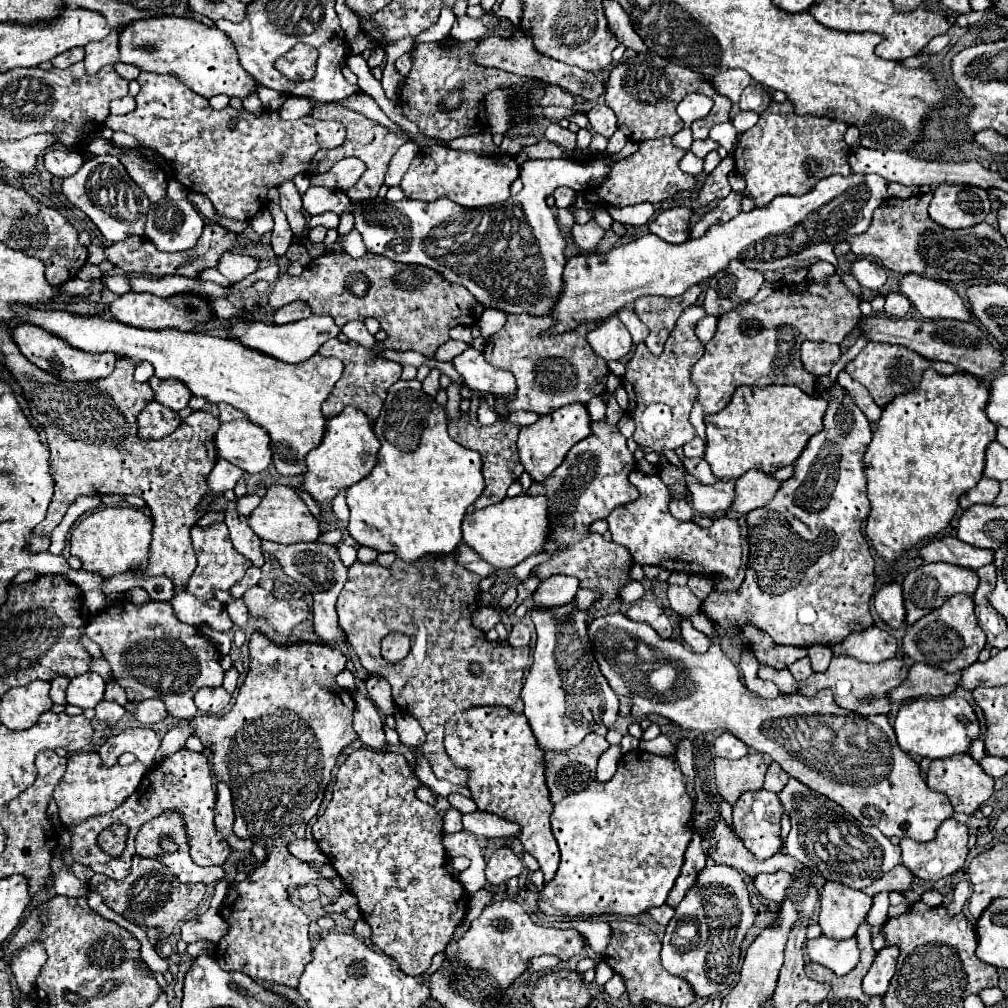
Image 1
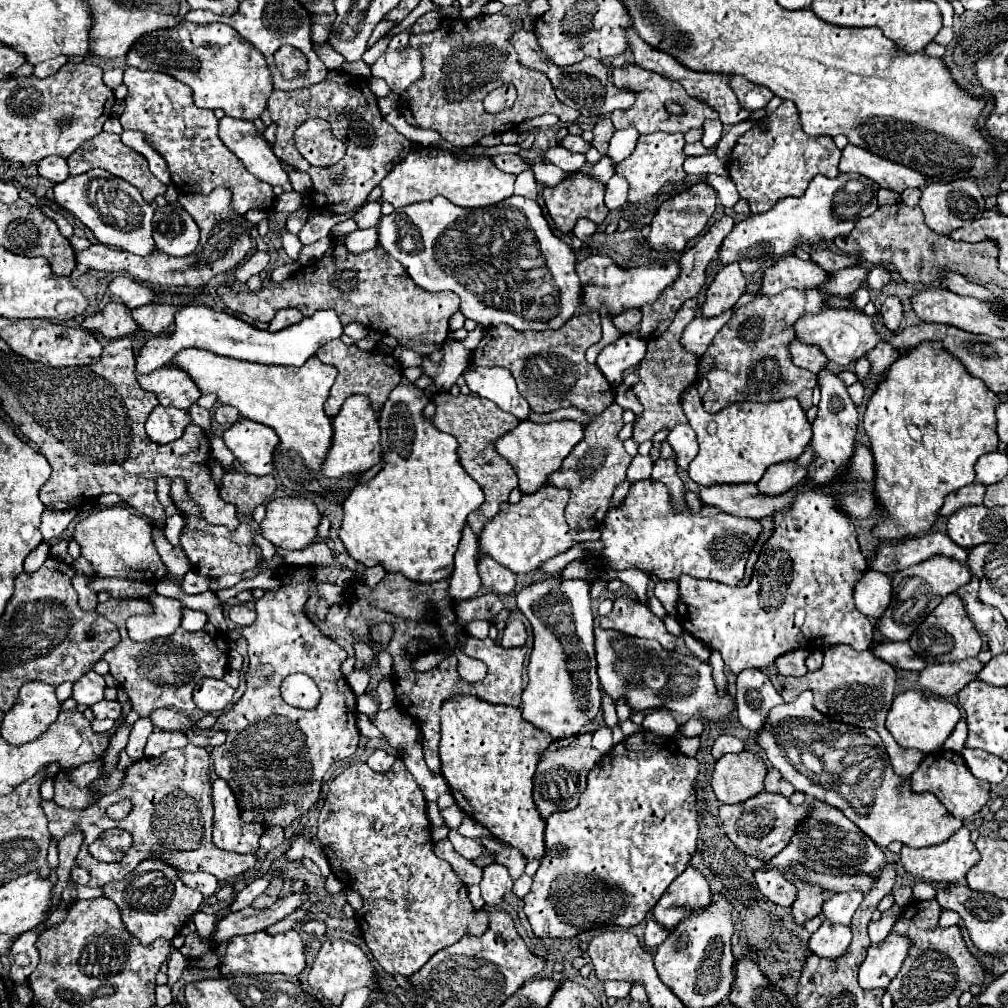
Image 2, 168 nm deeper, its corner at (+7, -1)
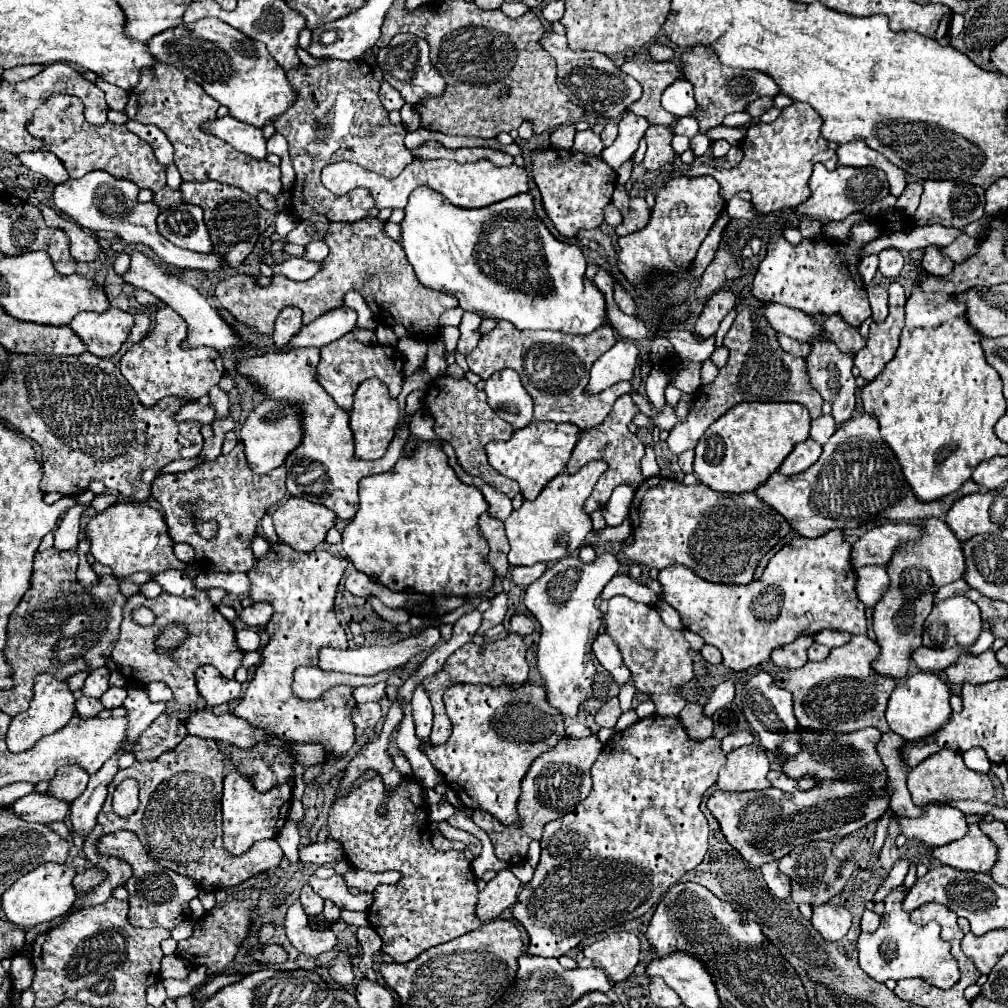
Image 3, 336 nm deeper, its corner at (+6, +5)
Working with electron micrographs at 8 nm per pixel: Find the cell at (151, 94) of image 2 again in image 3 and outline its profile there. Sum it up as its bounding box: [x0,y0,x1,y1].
[126,65,280,197]

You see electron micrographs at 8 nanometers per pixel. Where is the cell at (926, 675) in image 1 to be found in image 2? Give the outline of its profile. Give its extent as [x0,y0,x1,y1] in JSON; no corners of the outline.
[917,659,983,697]

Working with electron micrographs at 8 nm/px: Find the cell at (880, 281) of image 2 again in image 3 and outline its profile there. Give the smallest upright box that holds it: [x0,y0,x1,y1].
[878,249,904,279]

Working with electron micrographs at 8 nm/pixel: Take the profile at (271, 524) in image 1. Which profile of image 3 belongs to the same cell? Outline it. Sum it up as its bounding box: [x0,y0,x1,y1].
[272,497,336,553]

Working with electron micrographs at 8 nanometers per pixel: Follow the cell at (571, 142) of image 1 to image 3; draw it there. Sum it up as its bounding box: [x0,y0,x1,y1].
[574,129,604,155]

